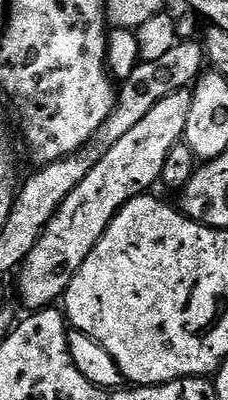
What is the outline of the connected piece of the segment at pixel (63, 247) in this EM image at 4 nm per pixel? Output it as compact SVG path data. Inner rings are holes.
M180 93L170 94L157 101L141 120L125 136L121 137L119 142L94 161L92 170L61 203L55 216L49 220L47 231L39 237L33 252L29 252L29 256L17 271L19 294L23 297L24 304L28 306L26 308L28 311L42 310L58 303L66 294L69 284L75 273L81 268L81 264L85 264L89 252L93 252L97 240L101 240L105 228L111 223L115 213L130 198L138 198L143 193L148 193L152 189L151 186L162 179L165 158L182 139L189 102L190 97Z

